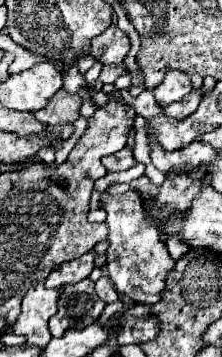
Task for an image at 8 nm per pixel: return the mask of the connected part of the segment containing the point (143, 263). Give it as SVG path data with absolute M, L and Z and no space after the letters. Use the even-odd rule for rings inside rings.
M100 192L100 206L104 208L106 226L108 226L108 276L114 282L116 290L140 304L154 304L164 288L166 272L174 266L174 258L168 254L166 244L158 232L158 228L148 226L142 218L142 198L138 192L126 192L118 196L110 196L108 192ZM130 199L128 210L122 210L123 201Z

